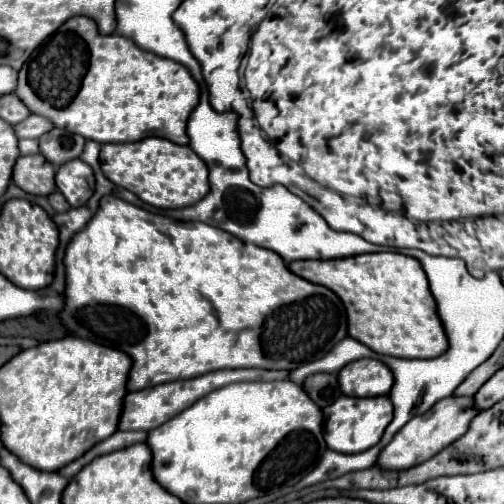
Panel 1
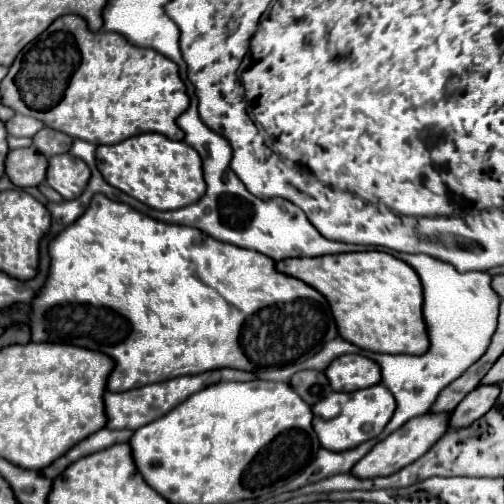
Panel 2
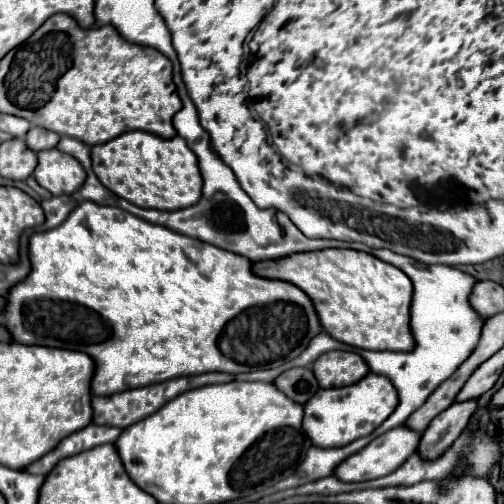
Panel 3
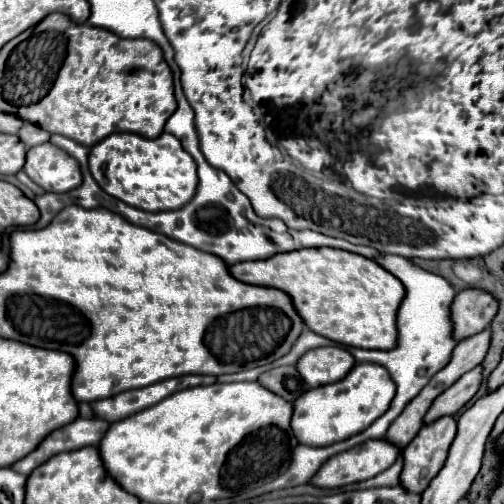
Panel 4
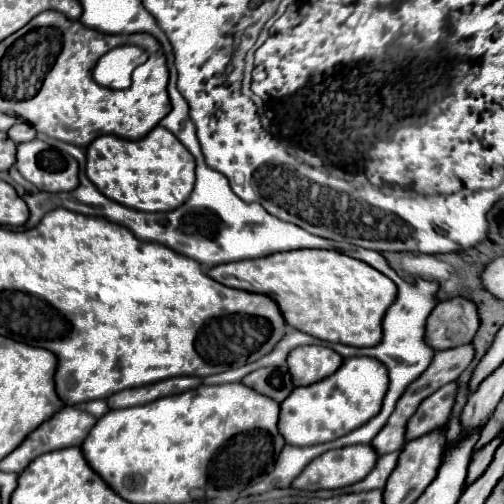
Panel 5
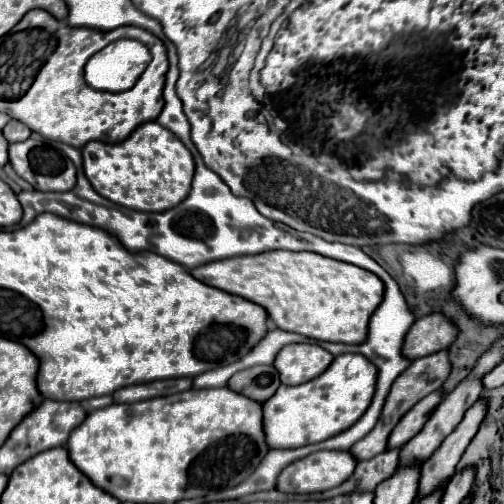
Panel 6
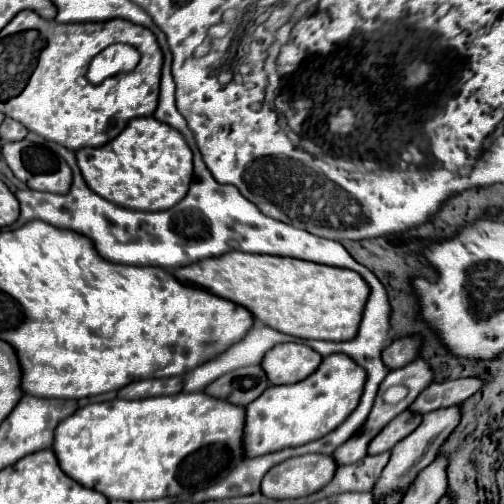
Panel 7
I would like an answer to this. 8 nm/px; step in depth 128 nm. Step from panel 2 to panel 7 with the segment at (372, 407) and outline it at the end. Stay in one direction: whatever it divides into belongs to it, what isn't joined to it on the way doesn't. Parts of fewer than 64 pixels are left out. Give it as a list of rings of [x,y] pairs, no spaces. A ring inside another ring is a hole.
[[[332,354],[326,356],[320,368],[302,382],[268,386],[264,396],[258,396],[252,400],[252,404],[248,404],[248,408],[244,408],[244,458],[256,458],[280,448],[306,444],[336,430],[336,426],[350,416],[352,408],[356,408],[362,396],[364,380],[366,372],[354,364],[352,358],[344,354]]]

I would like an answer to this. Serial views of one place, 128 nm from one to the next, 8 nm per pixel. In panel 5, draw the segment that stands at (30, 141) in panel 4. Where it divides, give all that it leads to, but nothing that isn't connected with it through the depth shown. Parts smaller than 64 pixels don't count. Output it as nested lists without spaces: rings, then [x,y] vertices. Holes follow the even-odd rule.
[[[18,122],[18,124],[14,124],[6,134],[8,134],[16,144],[20,144],[20,142],[34,140],[36,130],[34,130],[30,124],[26,124],[26,122]]]

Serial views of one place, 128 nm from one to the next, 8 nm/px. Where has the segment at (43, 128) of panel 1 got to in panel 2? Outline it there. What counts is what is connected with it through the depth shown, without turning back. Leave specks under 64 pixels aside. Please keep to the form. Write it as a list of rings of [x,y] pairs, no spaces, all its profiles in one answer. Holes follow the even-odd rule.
[[[14,114],[12,120],[8,120],[4,126],[10,136],[34,136],[40,128],[44,128],[40,120],[32,116],[22,116],[22,114]]]

